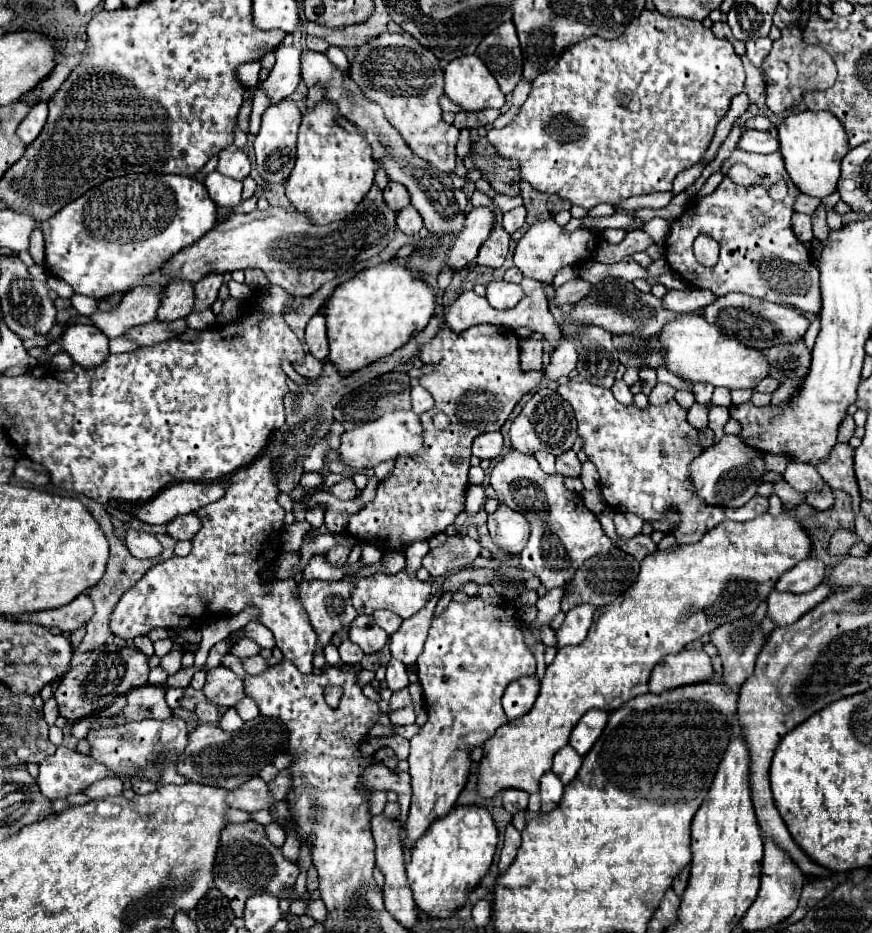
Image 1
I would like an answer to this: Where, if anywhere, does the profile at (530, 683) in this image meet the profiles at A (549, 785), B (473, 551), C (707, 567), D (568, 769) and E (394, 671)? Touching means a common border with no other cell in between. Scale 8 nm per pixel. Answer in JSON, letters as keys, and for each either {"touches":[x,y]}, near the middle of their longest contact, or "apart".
{"A":"apart","B":"apart","C":{"touches":[531,707]},"D":"apart","E":"apart"}

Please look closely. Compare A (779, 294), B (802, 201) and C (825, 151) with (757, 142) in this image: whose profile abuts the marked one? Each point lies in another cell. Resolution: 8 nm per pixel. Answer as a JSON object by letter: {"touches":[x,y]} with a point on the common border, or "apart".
{"A":{"touches":[756,152]},"B":"apart","C":{"touches":[777,141]}}

